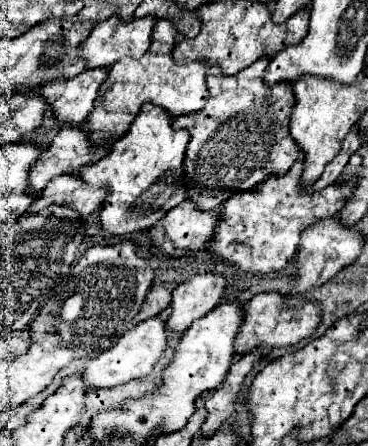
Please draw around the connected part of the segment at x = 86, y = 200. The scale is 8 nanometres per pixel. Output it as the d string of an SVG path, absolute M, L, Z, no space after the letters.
M61 174L45 186L41 196L33 200L29 212L37 212L49 204L65 204L69 202L77 211L79 218L87 219L105 200L107 190L99 186L85 186L77 174Z

